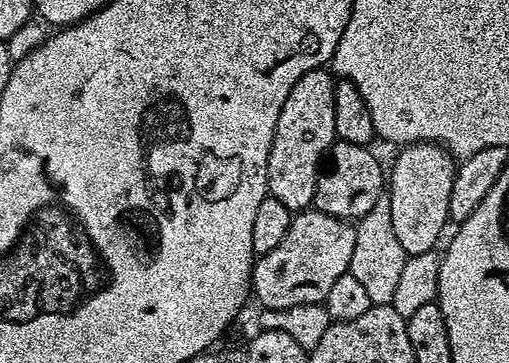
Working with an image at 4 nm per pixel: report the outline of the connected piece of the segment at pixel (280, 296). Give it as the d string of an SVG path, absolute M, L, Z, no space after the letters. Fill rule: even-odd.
M315 209L293 214L292 224L275 249L270 249L252 264L251 294L266 311L294 309L294 305L324 303L338 277L349 274L354 252L356 228L347 219L339 219Z

